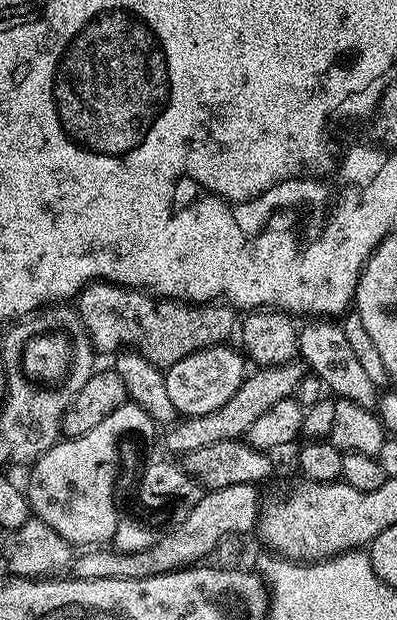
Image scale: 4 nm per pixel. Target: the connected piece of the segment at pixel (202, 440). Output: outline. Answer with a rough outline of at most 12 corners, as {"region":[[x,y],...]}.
{"region":[[302,359],[248,372],[217,411],[170,426],[176,455],[242,438],[308,376]]}

